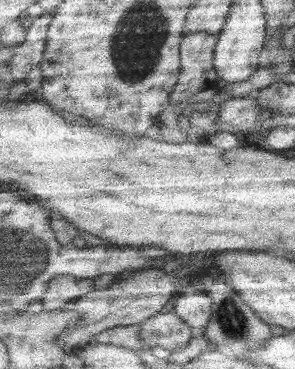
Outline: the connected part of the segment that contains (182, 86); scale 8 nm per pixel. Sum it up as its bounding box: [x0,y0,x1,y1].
[170,30,220,106]

